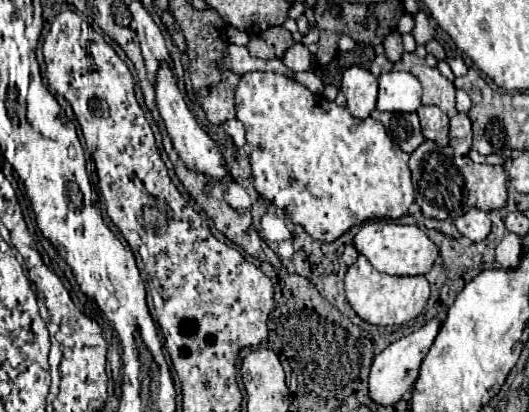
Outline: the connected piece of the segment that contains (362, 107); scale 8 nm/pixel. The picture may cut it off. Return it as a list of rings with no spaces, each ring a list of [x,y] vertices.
[[[352,66],[344,72],[342,94],[346,96],[348,110],[354,118],[364,120],[370,116],[370,112],[376,108],[376,92],[378,92],[378,80],[374,74],[370,74],[364,68]]]

